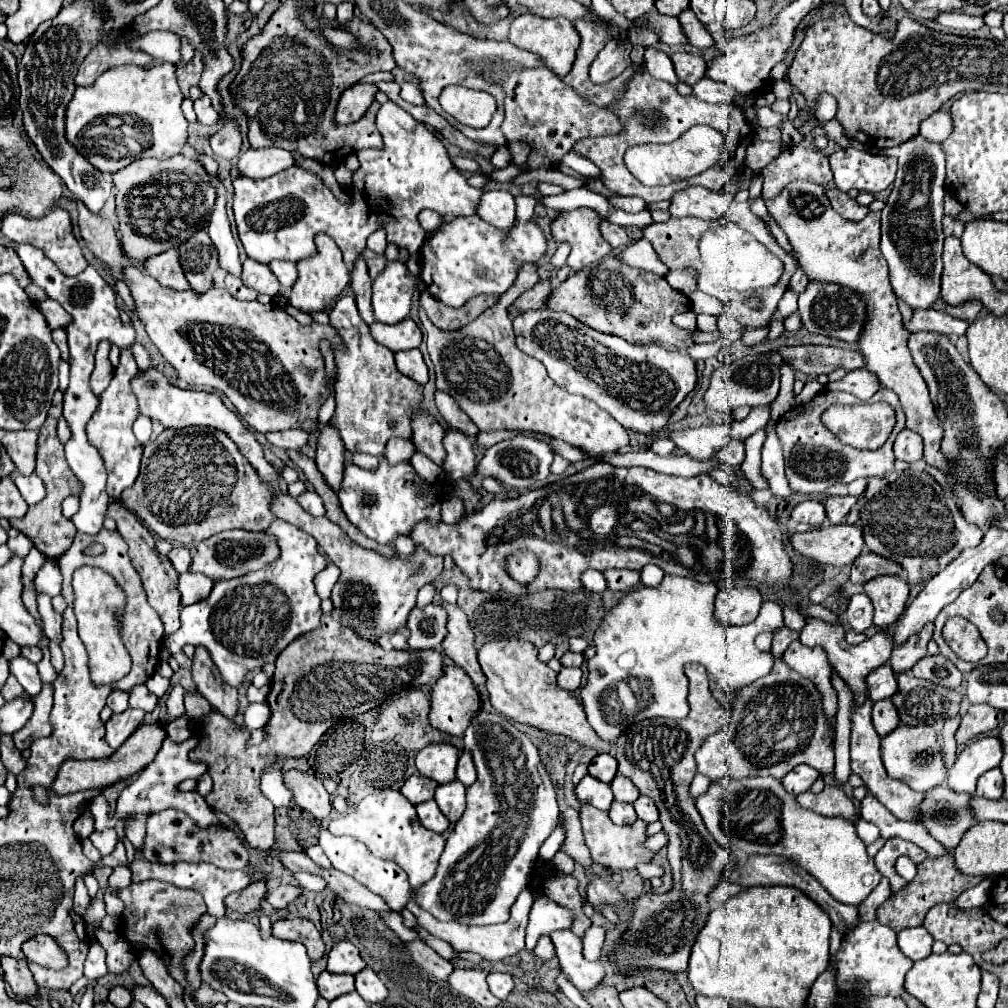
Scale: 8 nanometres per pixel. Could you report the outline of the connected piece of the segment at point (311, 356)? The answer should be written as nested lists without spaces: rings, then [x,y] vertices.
[[[135,266],[123,268],[123,276],[129,282],[135,312],[143,322],[151,342],[177,370],[179,378],[193,386],[211,386],[223,392],[233,402],[239,416],[259,434],[279,432],[285,428],[301,428],[311,436],[319,430],[319,408],[333,394],[335,384],[335,376],[327,378],[325,374],[325,360],[319,344],[321,340],[327,340],[333,354],[345,352],[345,342],[341,336],[337,336],[333,326],[323,326],[317,322],[311,326],[301,326],[277,304],[271,302],[263,306],[257,300],[237,300],[225,288],[211,288],[205,294],[195,294],[193,290],[175,292],[171,288],[163,288],[151,276],[141,274],[141,270]]]

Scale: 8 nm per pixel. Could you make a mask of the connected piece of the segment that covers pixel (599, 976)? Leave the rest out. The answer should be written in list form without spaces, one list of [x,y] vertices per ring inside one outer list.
[[[571,930],[551,932],[551,940],[561,964],[561,970],[569,982],[583,994],[597,988],[605,978],[605,968],[601,962],[587,962],[581,954],[581,938]]]

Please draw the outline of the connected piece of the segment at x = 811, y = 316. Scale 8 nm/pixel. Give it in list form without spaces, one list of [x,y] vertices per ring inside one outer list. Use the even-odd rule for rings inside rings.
[[[809,282],[807,290],[799,294],[799,316],[803,328],[807,328],[811,334],[823,334],[843,342],[857,342],[865,322],[865,304],[855,296],[855,292],[849,292],[849,288]]]

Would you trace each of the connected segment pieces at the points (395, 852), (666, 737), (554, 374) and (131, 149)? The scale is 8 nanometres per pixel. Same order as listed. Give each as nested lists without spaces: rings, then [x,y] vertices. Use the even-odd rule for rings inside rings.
[[[381,790],[379,794],[371,794],[363,798],[357,806],[351,808],[347,816],[339,816],[331,820],[329,832],[335,836],[351,834],[359,842],[363,842],[373,856],[395,862],[399,868],[407,872],[411,890],[421,888],[425,882],[429,882],[435,876],[437,860],[445,846],[441,834],[429,832],[421,824],[415,806],[399,790]]]
[[[687,664],[685,675],[689,681],[688,703],[690,712],[683,720],[667,720],[667,718],[653,718],[653,720],[643,720],[633,726],[629,726],[615,742],[615,758],[619,762],[619,772],[637,784],[641,794],[649,796],[661,814],[661,824],[663,830],[669,834],[669,864],[671,864],[671,874],[673,874],[673,886],[665,894],[655,894],[655,892],[643,892],[639,898],[633,900],[635,910],[631,914],[629,928],[621,934],[621,938],[613,944],[609,956],[609,962],[615,966],[617,974],[631,974],[633,970],[667,970],[667,972],[685,972],[687,962],[689,962],[689,952],[691,946],[699,934],[699,930],[705,926],[707,916],[711,912],[709,904],[709,894],[713,888],[723,880],[723,870],[729,862],[729,850],[721,848],[713,836],[709,836],[709,830],[705,828],[701,814],[695,808],[693,798],[689,798],[687,788],[695,776],[695,752],[701,748],[707,736],[713,732],[725,728],[729,724],[731,710],[723,708],[710,692],[710,685],[707,672],[700,664]]]
[[[553,310],[525,312],[513,320],[513,330],[517,336],[517,348],[537,358],[547,368],[549,378],[557,386],[593,400],[597,406],[607,410],[623,428],[635,430],[639,434],[663,432],[675,408],[695,388],[695,380],[697,380],[695,362],[691,360],[689,354],[671,352],[659,344],[645,344],[645,346],[629,344],[627,340],[621,340],[619,336],[595,332],[587,328],[585,324],[581,324],[579,320],[561,312],[553,312]]]
[[[169,62],[155,64],[151,68],[143,68],[143,66],[109,68],[105,74],[101,74],[95,80],[95,84],[75,90],[73,100],[69,100],[69,108],[65,110],[65,138],[69,138],[69,144],[73,144],[73,148],[77,148],[77,152],[81,152],[81,156],[85,156],[103,174],[113,174],[129,166],[133,160],[147,158],[147,156],[171,158],[175,154],[181,154],[187,142],[189,122],[181,112],[181,100],[183,94],[177,86],[175,66]],[[111,116],[119,116],[125,124],[121,124],[119,128],[111,128],[107,124]]]

